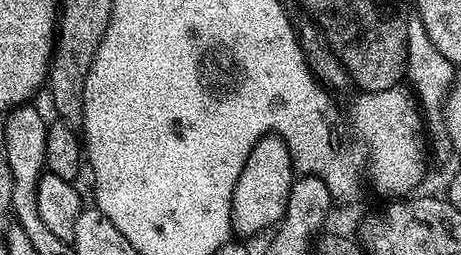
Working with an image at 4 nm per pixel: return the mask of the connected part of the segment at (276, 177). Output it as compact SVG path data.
M273 135L261 138L254 150L250 150L250 158L246 158L246 166L234 186L233 229L239 235L241 232L244 236L252 236L255 232L267 233L273 226L279 225L288 208L293 179L294 161L283 138Z

